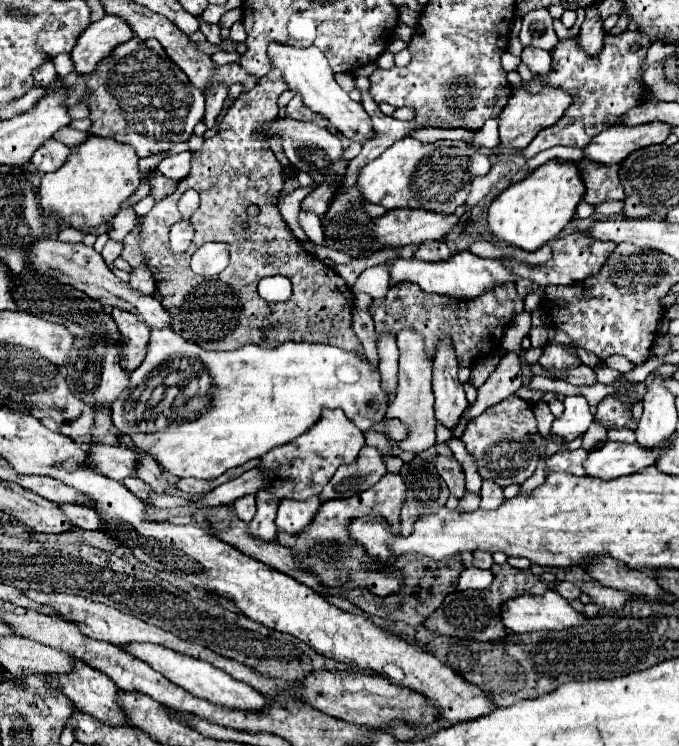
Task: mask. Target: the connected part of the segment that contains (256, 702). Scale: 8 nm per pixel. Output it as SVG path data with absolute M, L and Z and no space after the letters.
M131 644L131 648L125 648L125 650L131 652L135 658L145 660L153 670L161 672L167 680L185 688L189 694L193 694L201 700L207 700L211 704L219 704L219 706L227 706L227 708L235 708L235 710L245 710L245 712L263 712L269 706L267 698L261 696L259 692L255 692L251 686L227 676L225 672L217 670L211 664L205 664L203 660L189 658L185 654L179 654L179 652L173 652L169 648L155 646L155 644Z

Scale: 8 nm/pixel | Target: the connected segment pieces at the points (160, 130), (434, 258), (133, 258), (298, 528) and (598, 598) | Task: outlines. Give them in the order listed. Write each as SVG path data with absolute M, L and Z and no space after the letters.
M131 38L115 46L105 56L95 72L63 76L61 88L65 90L65 106L71 108L85 100L89 118L93 120L91 134L131 144L137 156L151 156L171 150L179 142L187 142L195 124L203 120L205 96L199 92L181 68L167 56L157 40Z
M425 242L419 246L419 250L415 252L415 260L421 262L445 262L453 256L453 252L449 250L449 246L445 242Z
M137 218L137 228L135 228L135 232L131 232L131 236L125 240L125 258L123 260L127 260L131 266L133 266L133 270L137 270L135 266L143 266L143 256L139 256L139 248L135 248L135 240L137 240L137 232L139 232L139 220L141 218Z
M313 496L311 500L281 500L279 510L277 510L277 518L275 518L275 526L281 532L287 534L299 534L303 532L313 520L315 514L321 508L321 498Z
M585 582L581 586L581 590L591 596L591 602L595 602L601 608L607 608L607 610L619 610L619 608L623 608L623 604L627 600L635 598L635 596L627 596L625 592L619 592L619 590L611 590L607 586L601 586L597 582Z

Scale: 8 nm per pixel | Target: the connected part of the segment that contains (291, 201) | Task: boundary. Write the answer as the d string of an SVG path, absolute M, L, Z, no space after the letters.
M311 184L307 188L297 188L295 192L291 192L287 196L279 196L279 200L277 200L277 208L279 208L283 220L293 230L295 238L301 240L301 242L305 242L305 244L313 244L313 242L309 240L309 236L299 226L299 212L301 212L301 200L303 200L303 196L307 196L307 192L311 192L313 188L315 188L315 184Z

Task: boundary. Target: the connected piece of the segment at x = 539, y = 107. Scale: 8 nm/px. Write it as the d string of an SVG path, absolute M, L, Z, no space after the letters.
M543 86L541 92L527 92L527 90L515 90L511 100L507 102L507 106L503 108L501 116L499 116L499 136L501 136L501 152L519 152L523 150L523 146L527 146L533 136L539 134L539 130L557 124L557 120L561 120L563 112L571 106L573 96L569 96L569 92L565 92L563 88L553 88L553 86Z

